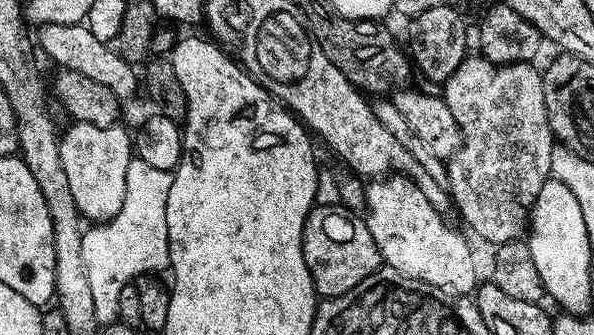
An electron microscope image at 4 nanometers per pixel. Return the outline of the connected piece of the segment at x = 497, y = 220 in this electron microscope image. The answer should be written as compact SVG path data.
M468 55L463 58L461 67L441 85L443 102L453 111L453 119L457 119L463 136L463 144L447 161L446 188L464 223L481 240L491 241L492 246L518 241L528 232L531 205L551 177L553 138L545 111L543 75L535 67L525 61L518 61L516 65L494 65L482 55Z

